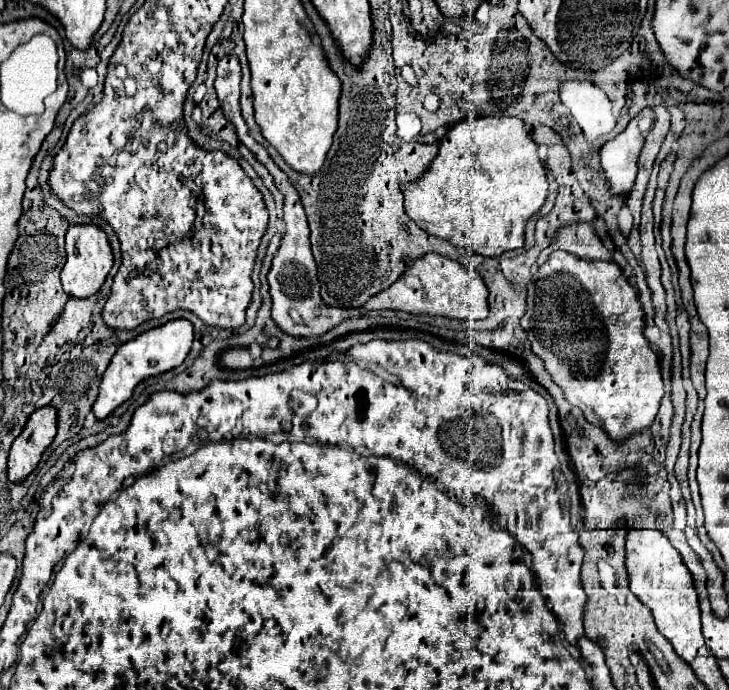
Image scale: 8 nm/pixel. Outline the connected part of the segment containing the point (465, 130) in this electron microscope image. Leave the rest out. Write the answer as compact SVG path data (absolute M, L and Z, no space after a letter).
M475 117L475 119L465 119L465 121L459 121L455 123L453 127L449 127L447 135L441 139L439 143L439 153L437 157L433 159L429 171L415 183L409 183L403 187L403 195L405 195L405 209L407 209L407 215L423 229L427 231L429 235L435 235L435 237L441 237L441 239L447 239L451 245L455 247L463 247L463 249L469 249L473 253L479 253L479 255L485 255L485 257L493 257L493 255L501 255L505 251L511 251L511 249L521 249L525 245L525 225L527 221L541 209L543 201L547 199L547 169L543 165L543 161L539 159L537 155L537 143L533 141L531 137L531 131L527 131L525 123L521 119L515 119L515 117Z

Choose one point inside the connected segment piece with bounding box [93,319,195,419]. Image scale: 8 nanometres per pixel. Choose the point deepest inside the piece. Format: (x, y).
(161, 349)

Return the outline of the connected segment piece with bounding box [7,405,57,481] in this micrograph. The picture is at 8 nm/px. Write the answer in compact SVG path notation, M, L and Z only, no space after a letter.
M45 405L31 413L21 435L13 441L9 451L9 479L23 481L39 463L43 451L57 435L57 409Z

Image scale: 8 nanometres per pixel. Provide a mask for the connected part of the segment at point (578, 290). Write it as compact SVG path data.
M555 251L529 281L527 311L521 319L521 327L531 341L533 353L543 359L545 369L563 389L567 401L579 407L589 423L609 433L613 441L623 441L655 421L663 397L659 357L643 335L645 323L637 291L629 285L617 263L587 263L571 253Z

